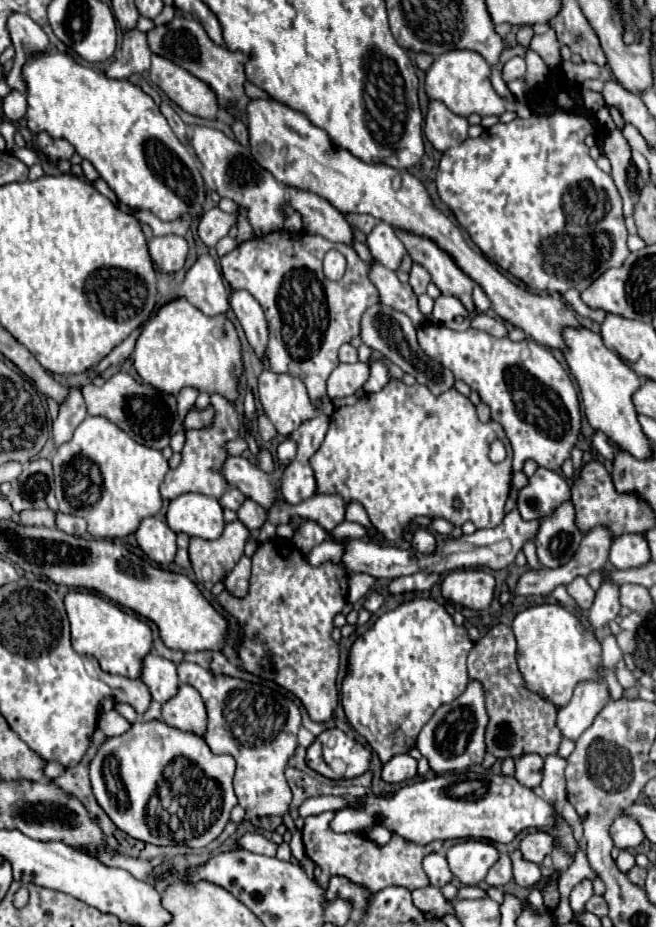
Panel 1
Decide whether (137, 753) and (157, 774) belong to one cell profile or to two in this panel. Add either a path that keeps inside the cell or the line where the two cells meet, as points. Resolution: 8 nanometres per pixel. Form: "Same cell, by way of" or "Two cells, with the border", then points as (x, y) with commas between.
Same cell, by way of (146, 763)

